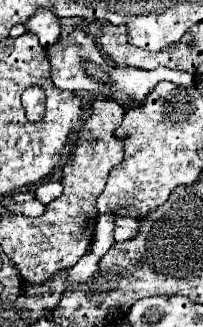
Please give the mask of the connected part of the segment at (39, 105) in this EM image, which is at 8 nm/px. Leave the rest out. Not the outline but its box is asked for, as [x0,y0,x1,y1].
[23,86,45,122]

